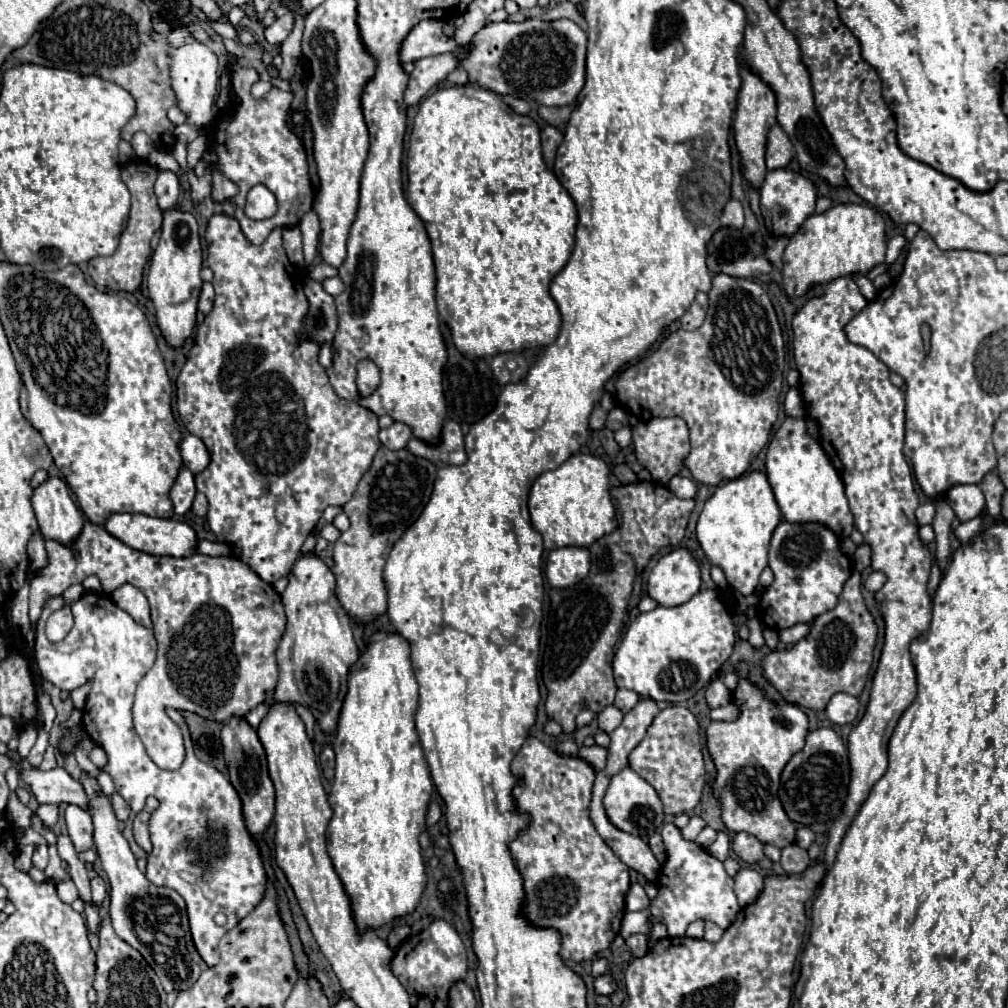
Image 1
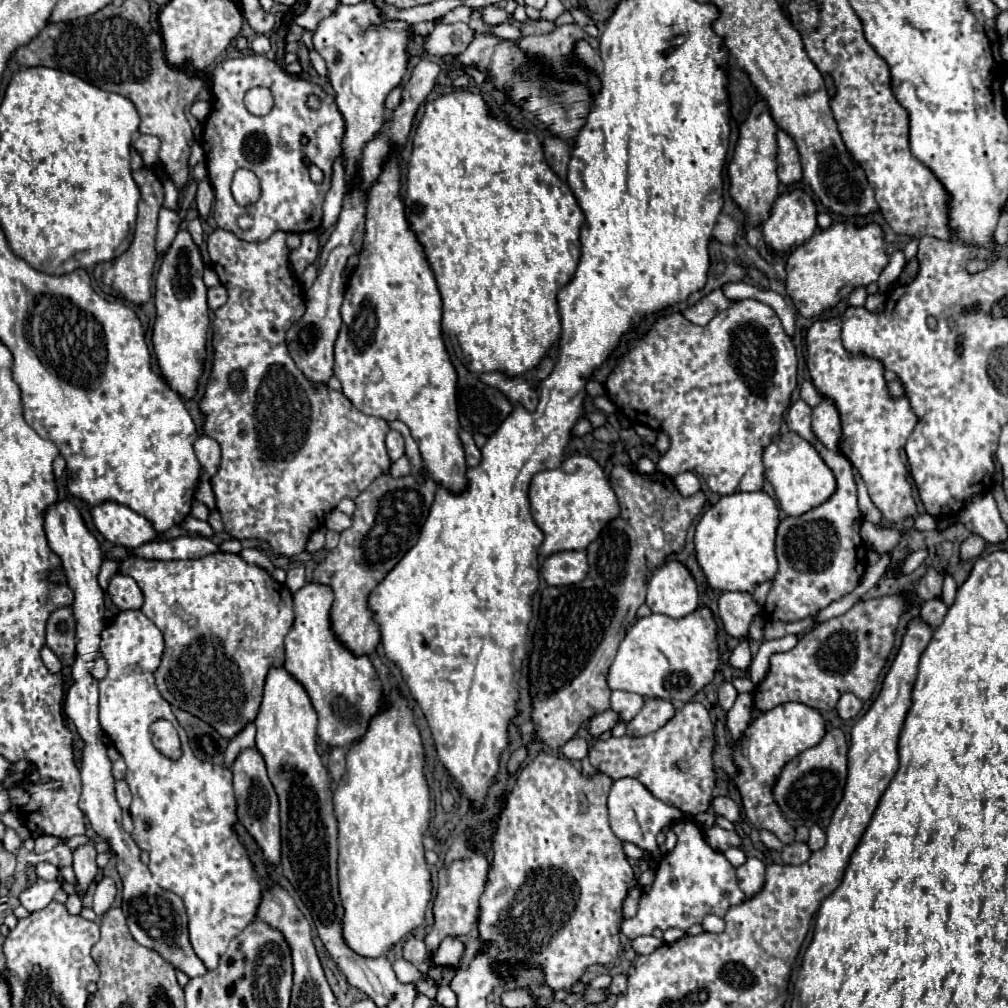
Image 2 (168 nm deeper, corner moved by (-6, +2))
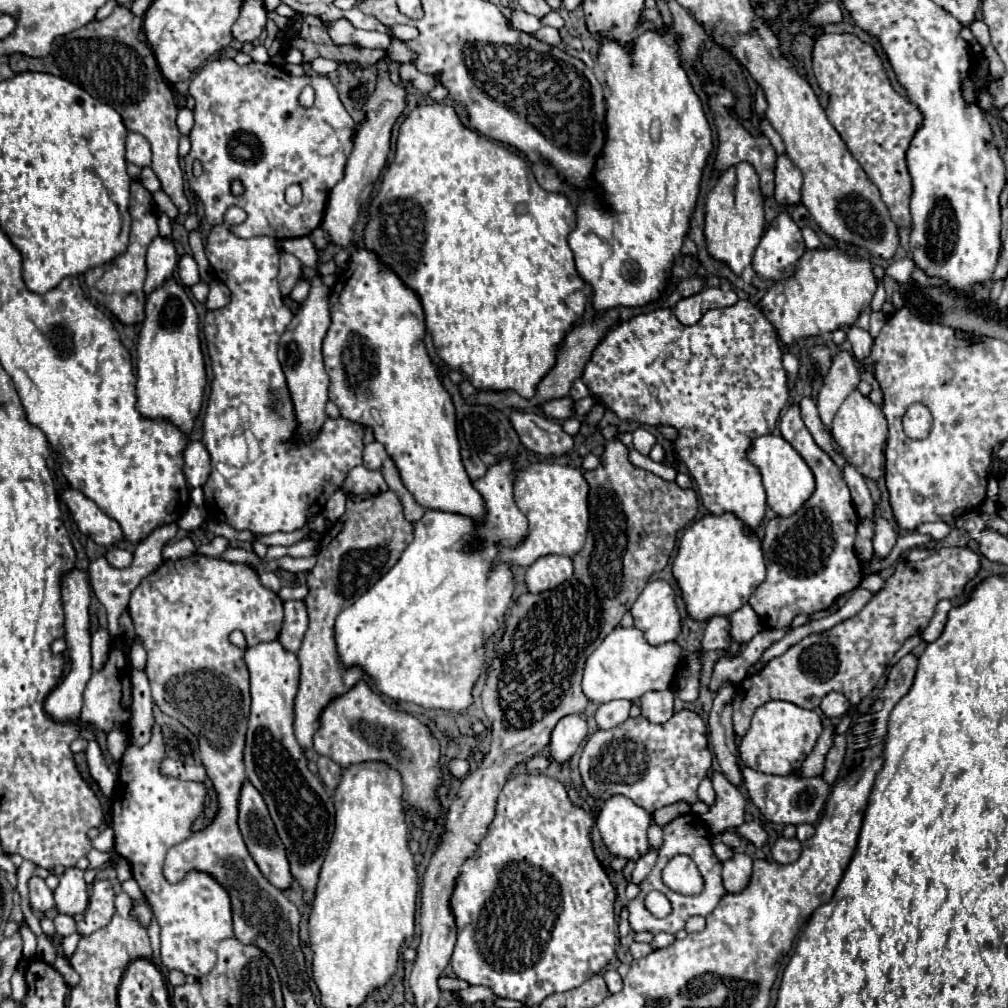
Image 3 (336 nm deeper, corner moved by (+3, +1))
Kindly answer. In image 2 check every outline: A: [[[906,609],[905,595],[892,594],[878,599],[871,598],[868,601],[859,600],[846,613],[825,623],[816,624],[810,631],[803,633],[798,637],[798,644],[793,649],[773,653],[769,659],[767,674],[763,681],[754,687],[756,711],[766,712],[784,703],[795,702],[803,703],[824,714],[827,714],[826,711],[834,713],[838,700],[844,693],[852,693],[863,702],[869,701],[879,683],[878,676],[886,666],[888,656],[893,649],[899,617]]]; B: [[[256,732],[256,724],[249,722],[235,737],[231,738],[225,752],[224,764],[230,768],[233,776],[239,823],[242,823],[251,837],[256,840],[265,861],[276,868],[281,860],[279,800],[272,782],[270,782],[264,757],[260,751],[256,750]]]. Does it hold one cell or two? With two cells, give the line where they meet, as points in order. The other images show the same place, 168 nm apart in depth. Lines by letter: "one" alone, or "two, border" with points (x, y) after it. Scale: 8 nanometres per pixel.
A: one
B: two, border (254, 746), (244, 748), (228, 766)

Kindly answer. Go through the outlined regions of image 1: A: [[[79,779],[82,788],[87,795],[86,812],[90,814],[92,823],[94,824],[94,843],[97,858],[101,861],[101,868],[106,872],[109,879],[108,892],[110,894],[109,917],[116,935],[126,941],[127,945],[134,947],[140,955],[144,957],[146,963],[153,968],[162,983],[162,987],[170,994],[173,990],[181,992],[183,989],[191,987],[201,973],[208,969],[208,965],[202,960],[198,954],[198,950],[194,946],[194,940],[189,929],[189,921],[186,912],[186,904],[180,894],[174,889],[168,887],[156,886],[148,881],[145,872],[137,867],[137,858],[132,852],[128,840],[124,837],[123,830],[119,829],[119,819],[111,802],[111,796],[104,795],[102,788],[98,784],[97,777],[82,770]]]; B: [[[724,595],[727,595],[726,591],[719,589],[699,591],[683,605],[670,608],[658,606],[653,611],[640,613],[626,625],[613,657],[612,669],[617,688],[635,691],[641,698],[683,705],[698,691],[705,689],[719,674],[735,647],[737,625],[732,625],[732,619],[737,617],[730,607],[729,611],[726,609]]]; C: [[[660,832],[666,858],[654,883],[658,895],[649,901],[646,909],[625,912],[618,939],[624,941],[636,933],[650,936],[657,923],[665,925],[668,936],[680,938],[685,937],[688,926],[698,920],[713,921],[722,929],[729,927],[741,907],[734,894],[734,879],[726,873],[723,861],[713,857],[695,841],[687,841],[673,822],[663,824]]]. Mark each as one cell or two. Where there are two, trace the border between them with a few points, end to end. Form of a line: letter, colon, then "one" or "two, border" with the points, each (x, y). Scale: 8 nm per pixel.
A: one
B: one
C: one

